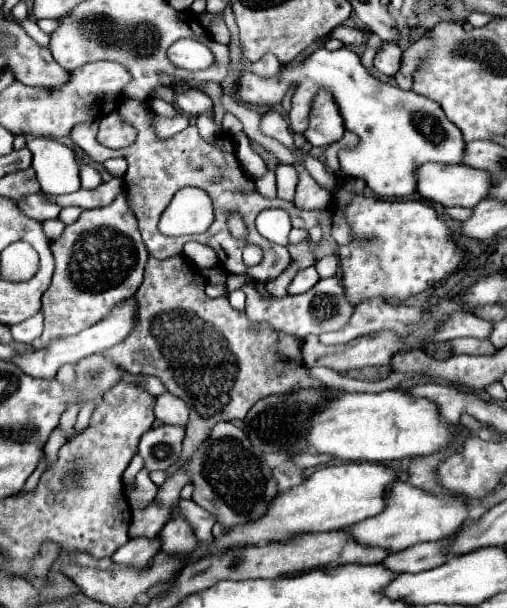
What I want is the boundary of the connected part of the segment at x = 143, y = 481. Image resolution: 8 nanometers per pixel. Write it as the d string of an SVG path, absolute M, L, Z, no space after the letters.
M141 470L135 478L135 488L131 494L127 494L127 502L133 510L143 510L147 508L157 494L157 486L151 482L149 474L145 470Z

